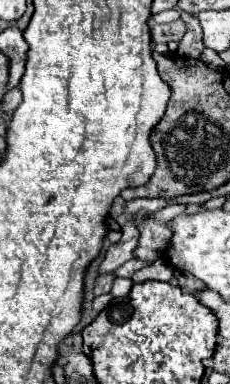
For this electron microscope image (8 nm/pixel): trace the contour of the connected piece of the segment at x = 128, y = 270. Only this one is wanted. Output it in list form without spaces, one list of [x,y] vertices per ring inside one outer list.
[[[133,258],[118,268],[115,271],[115,275],[117,277],[131,278],[136,271],[142,269],[143,267],[149,266],[150,264],[151,263],[149,262],[143,262],[139,259]]]

